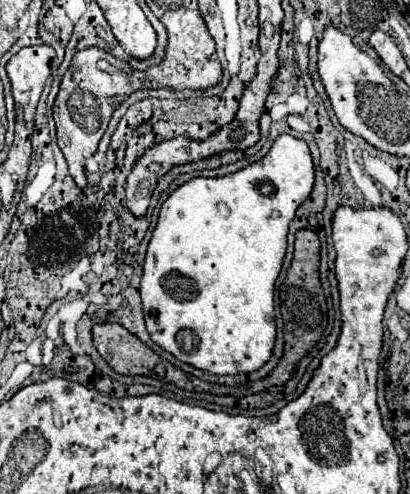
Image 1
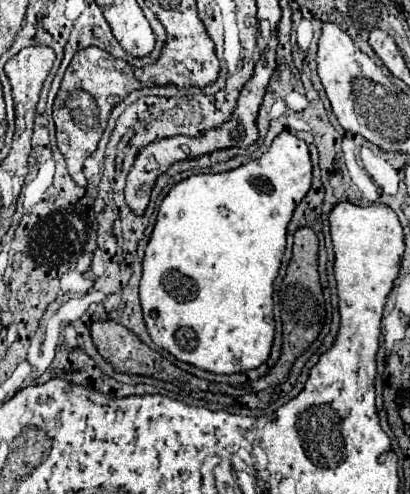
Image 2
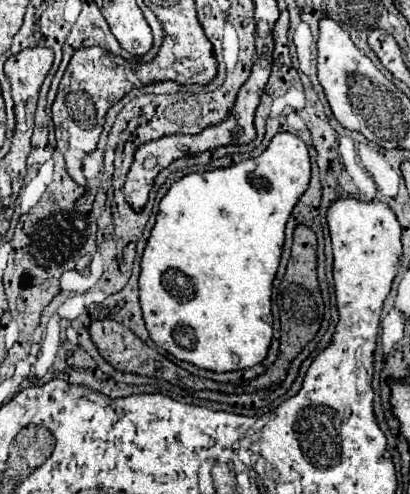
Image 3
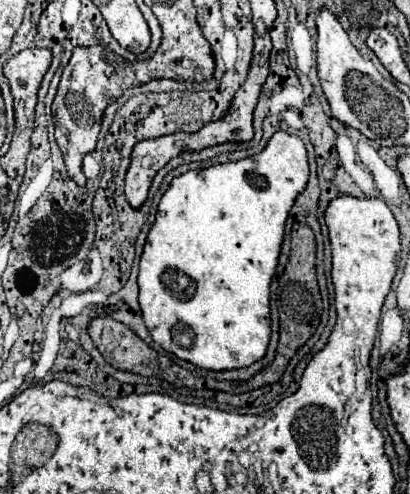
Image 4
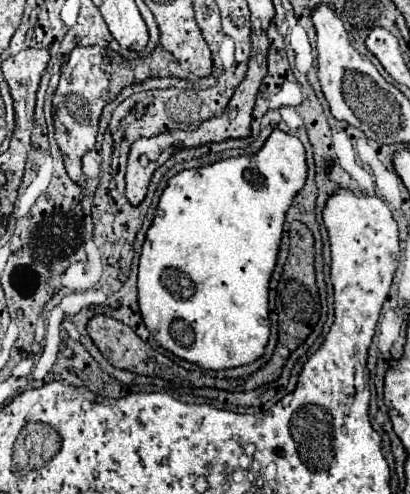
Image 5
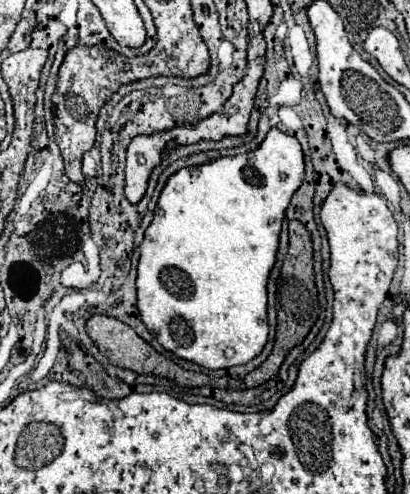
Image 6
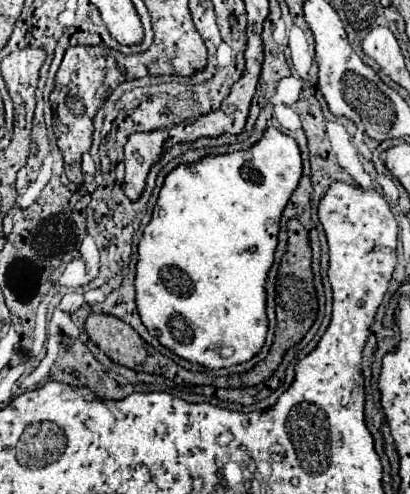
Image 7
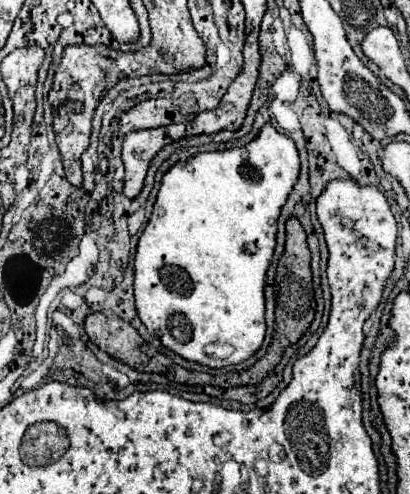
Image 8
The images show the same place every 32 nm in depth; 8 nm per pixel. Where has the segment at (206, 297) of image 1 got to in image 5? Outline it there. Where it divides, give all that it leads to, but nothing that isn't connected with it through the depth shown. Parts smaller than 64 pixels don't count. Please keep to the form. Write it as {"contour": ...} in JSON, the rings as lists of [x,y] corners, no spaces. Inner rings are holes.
{"contour":[[[278,128],[272,130],[256,154],[218,160],[198,170],[182,170],[170,178],[160,196],[154,222],[146,232],[138,266],[140,314],[164,350],[206,370],[236,368],[262,356],[270,336],[268,282],[276,266],[286,210],[304,182],[304,146],[296,136]]]}

